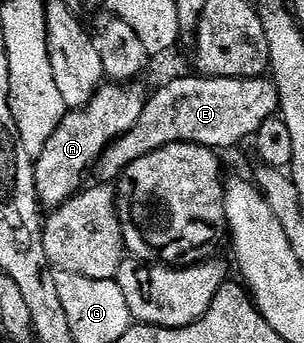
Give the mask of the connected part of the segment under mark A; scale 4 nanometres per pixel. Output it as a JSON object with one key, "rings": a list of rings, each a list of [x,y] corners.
{"rings":[[[104,83],[96,91],[93,99],[83,109],[73,109],[64,113],[57,131],[49,135],[49,143],[45,143],[45,151],[34,158],[35,190],[39,196],[40,206],[54,211],[64,205],[69,198],[84,188],[83,180],[87,172],[94,170],[99,164],[99,158],[106,149],[117,140],[124,137],[137,119],[141,119],[143,109],[147,106],[148,94],[143,93],[139,83]]]}

